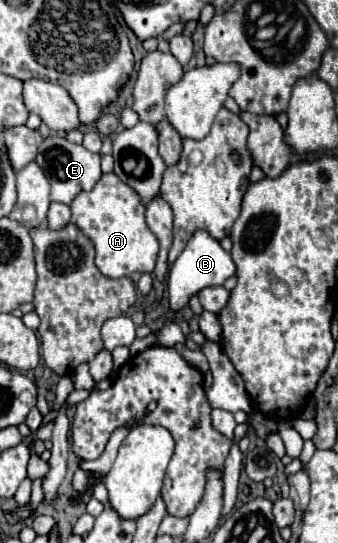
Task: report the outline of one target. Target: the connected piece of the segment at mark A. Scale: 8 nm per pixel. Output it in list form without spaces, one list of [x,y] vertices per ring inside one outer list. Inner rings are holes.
[[[115,173],[103,175],[91,191],[75,197],[71,203],[71,223],[93,241],[95,265],[105,277],[119,279],[135,271],[153,273],[159,241],[145,223],[145,207],[141,205],[141,199]]]

